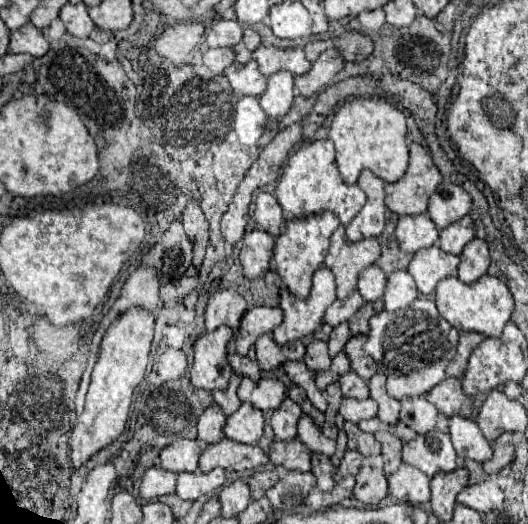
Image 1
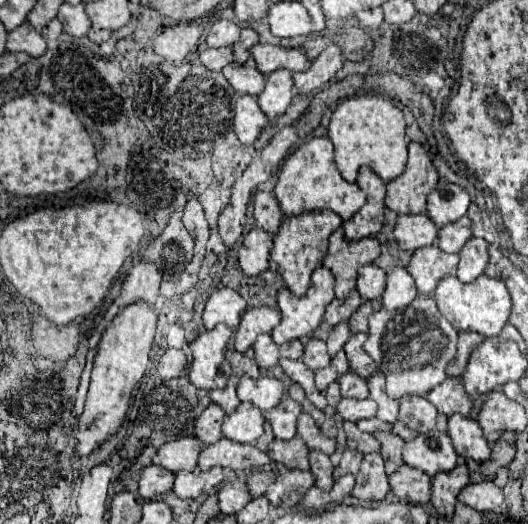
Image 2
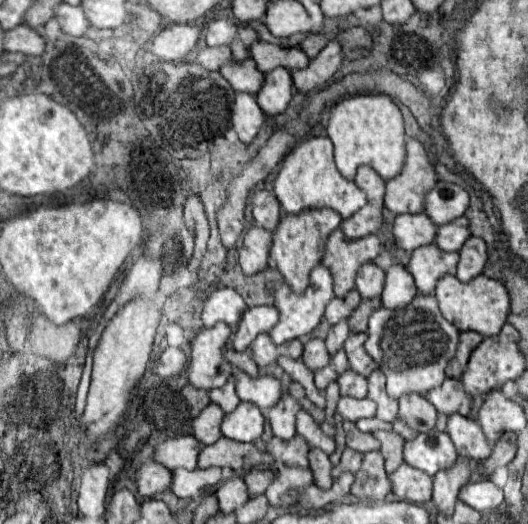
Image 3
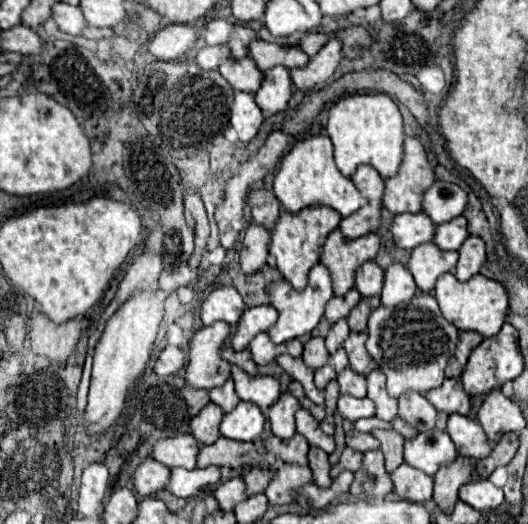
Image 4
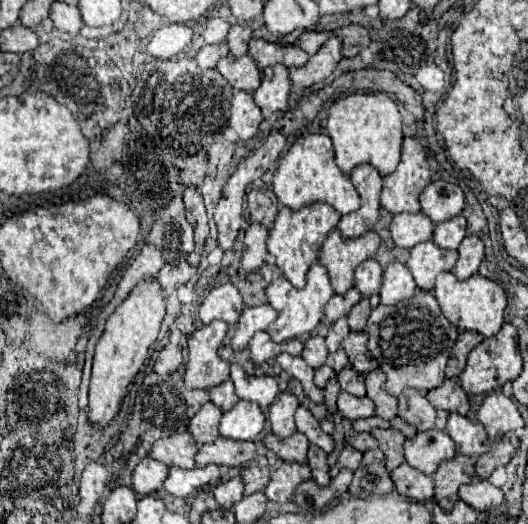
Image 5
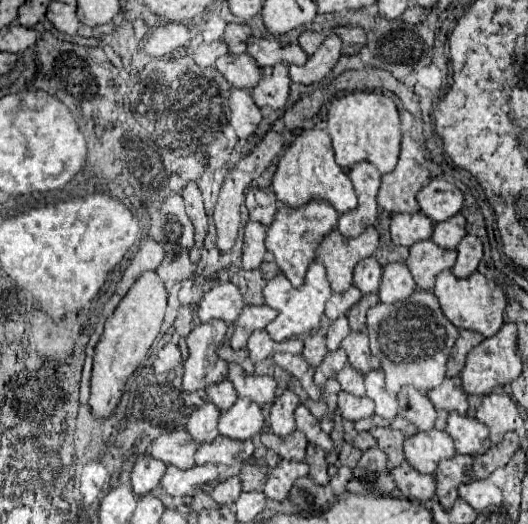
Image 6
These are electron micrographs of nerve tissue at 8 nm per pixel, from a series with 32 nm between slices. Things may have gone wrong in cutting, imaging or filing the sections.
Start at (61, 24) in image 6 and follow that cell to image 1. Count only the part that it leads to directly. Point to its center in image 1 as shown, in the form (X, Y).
(76, 17)

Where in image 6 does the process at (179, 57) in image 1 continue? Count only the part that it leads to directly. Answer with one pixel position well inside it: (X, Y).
(163, 42)

